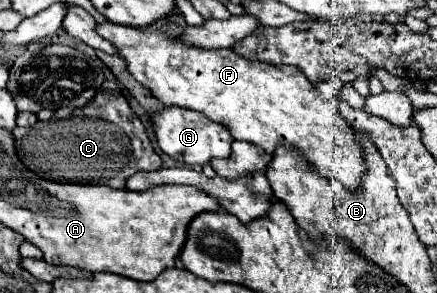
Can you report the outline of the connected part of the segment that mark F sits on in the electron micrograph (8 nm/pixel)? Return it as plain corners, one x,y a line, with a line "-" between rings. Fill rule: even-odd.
106,21
96,25
96,31
118,49
118,55
122,55
122,59
126,59
130,75
138,83
148,87
150,93
164,105
178,105
200,111
208,119
224,125
234,139
258,145
266,153
274,153
274,147
278,143
294,143
294,147
298,147
306,155
306,159
316,167
320,175
340,181
350,191
358,187
366,165
354,139
354,129
340,115
338,103
334,99
326,101
318,91
314,91
314,85
296,67
274,67
270,63
246,59
234,49
200,49
184,43
180,37
168,37
160,29
148,31
136,27
108,25

